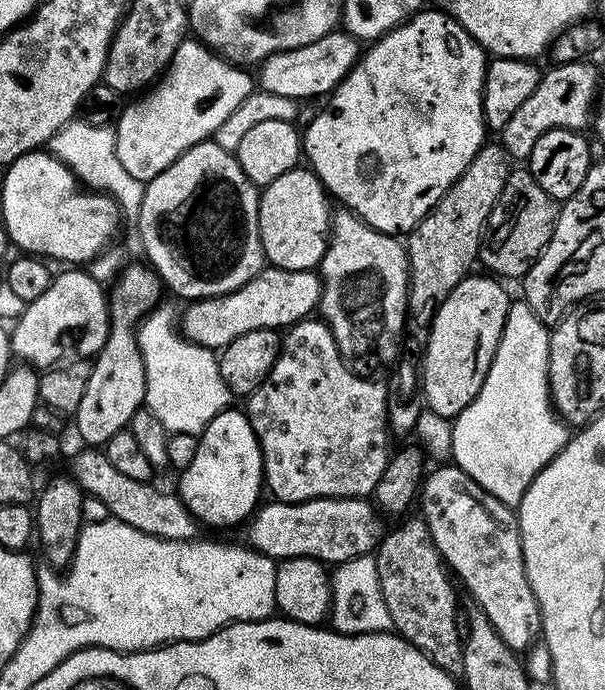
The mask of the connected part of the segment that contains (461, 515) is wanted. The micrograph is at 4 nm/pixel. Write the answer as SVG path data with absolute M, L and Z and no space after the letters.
M436 468L427 473L422 484L422 504L424 512L422 518L428 523L428 532L445 565L454 573L455 579L460 580L468 587L468 592L473 596L475 607L481 608L490 618L494 630L517 654L523 653L523 648L528 648L532 643L537 643L541 635L540 607L530 590L530 582L526 578L526 566L522 554L520 541L520 521L517 513L512 512L496 496L491 496L485 485L474 482L461 468Z

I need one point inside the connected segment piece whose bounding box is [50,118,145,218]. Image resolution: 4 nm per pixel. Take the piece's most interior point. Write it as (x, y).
(89, 151)

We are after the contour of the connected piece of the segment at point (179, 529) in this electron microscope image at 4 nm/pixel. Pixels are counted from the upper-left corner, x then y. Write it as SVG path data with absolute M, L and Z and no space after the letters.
M84 446L81 449L72 460L71 479L85 494L98 498L106 506L111 519L126 522L126 526L134 526L134 530L142 530L142 534L163 540L193 541L201 535L201 525L175 491L163 492L155 488L155 483L138 482L120 473L99 447Z

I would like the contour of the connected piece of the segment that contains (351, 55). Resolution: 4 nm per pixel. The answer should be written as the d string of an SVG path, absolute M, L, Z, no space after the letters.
M337 30L318 38L310 46L298 46L294 50L268 56L259 65L258 84L263 91L281 95L297 102L304 102L311 96L327 97L350 74L350 70L362 59L361 41L343 30Z

